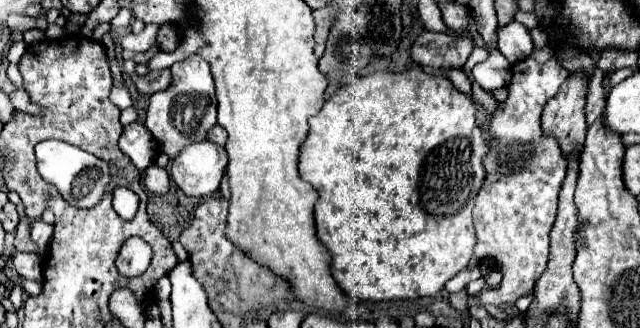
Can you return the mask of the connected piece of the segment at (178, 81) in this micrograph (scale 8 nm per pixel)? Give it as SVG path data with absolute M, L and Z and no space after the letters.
M189 56L187 60L173 64L171 72L173 72L171 86L151 96L145 126L151 130L161 150L169 158L175 158L179 150L183 150L183 146L205 140L207 132L217 124L217 118L215 118L217 100L215 100L209 64L201 56Z

